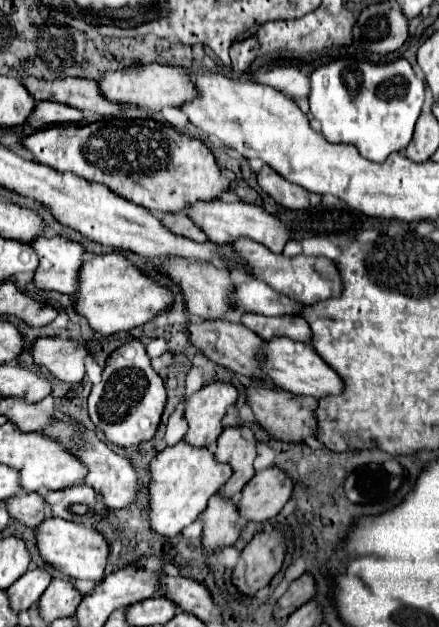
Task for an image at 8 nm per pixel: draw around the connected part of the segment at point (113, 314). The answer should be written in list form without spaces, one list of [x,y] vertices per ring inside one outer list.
[[[104,254],[88,258],[78,272],[78,290],[72,300],[74,310],[84,316],[90,328],[102,336],[118,334],[152,320],[158,312],[168,310],[172,292],[142,274],[132,262],[118,254]]]

